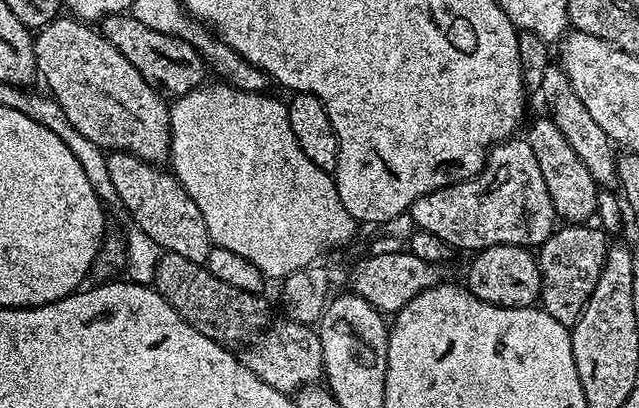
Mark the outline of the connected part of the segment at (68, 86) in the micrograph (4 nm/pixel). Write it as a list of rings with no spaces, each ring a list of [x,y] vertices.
[[[60,16],[53,19],[48,26],[43,26],[34,35],[35,40],[35,68],[40,79],[47,81],[50,97],[61,104],[61,112],[65,112],[65,116],[69,116],[69,124],[73,124],[73,128],[77,128],[77,132],[81,132],[81,136],[93,140],[93,144],[97,144],[105,152],[123,151],[133,157],[139,157],[142,161],[163,164],[171,157],[171,112],[169,102],[164,95],[159,94],[149,84],[145,84],[145,76],[141,76],[141,72],[137,72],[137,68],[133,68],[133,64],[129,64],[129,60],[125,60],[125,56],[121,56],[121,52],[117,52],[117,48],[113,48],[113,44],[109,44],[109,40],[105,40],[102,33],[94,25],[88,24],[74,16]]]

